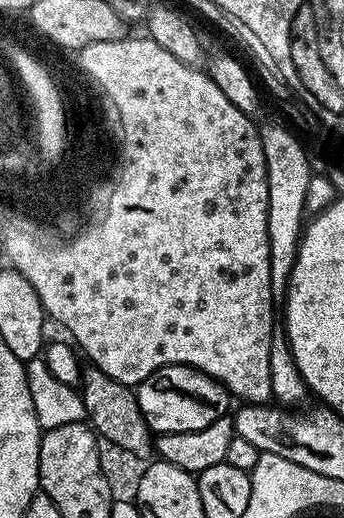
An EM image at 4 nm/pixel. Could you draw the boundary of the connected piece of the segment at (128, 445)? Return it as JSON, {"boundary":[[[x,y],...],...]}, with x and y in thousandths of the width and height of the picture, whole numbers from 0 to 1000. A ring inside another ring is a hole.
{"boundary":[[[259,705],[238,714],[230,753],[235,772],[247,776],[256,815],[291,846],[331,853],[349,865],[424,888],[448,876],[448,834],[422,817],[395,761],[366,741],[311,728],[311,720]]]}

